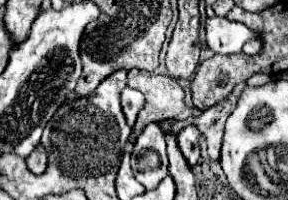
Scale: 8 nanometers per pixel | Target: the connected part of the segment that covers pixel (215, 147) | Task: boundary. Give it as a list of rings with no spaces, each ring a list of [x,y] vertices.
[[[239,83],[225,101],[215,103],[213,107],[209,107],[209,111],[205,111],[205,113],[199,115],[199,117],[189,117],[189,119],[187,119],[187,125],[193,123],[193,125],[197,125],[197,127],[203,131],[203,135],[205,135],[205,139],[207,139],[207,145],[209,145],[209,147],[207,147],[207,149],[209,149],[209,157],[215,159],[215,161],[219,161],[219,155],[221,155],[223,125],[225,125],[227,117],[231,115],[231,111],[235,109],[235,103],[237,103],[243,87],[245,87],[245,83]]]

